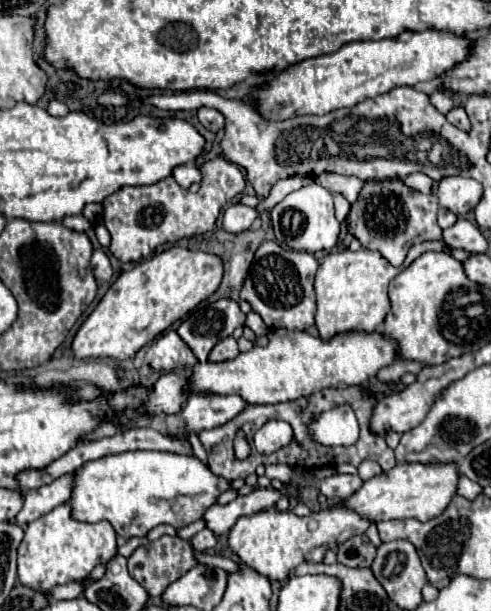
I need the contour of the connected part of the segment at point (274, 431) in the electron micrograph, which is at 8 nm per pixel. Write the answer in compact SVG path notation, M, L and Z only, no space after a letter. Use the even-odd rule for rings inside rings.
M270 420L266 422L256 434L254 434L254 446L260 454L272 454L280 450L282 446L290 444L292 440L292 426L282 420Z

